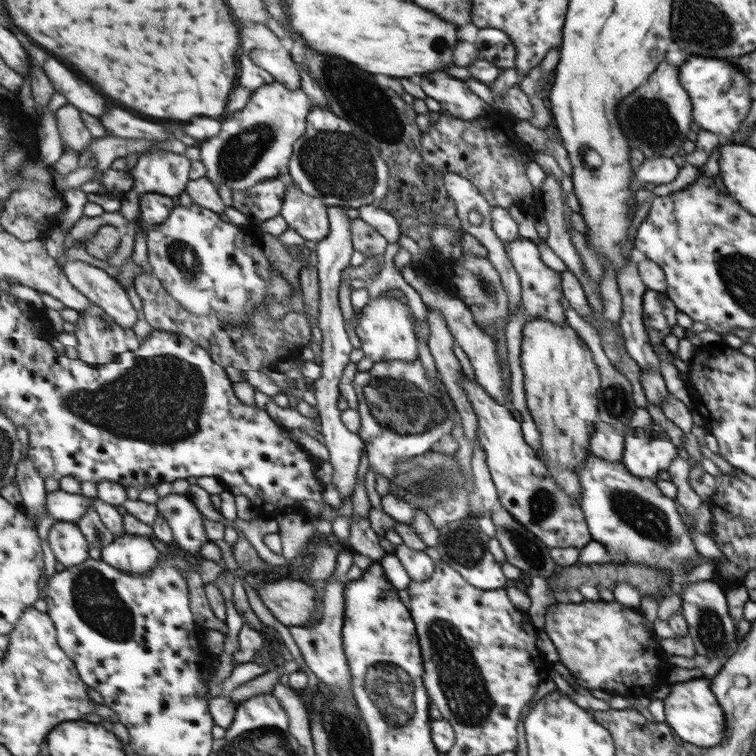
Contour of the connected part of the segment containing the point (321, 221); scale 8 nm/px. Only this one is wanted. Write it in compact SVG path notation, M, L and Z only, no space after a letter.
M288 180L280 216L288 223L288 229L300 234L305 241L316 244L324 241L330 233L330 219L323 201L306 195Z

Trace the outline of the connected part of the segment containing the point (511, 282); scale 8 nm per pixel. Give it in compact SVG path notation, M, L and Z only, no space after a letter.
M445 173L441 179L444 188L447 190L447 195L450 195L456 202L456 210L458 212L458 218L461 224L464 234L468 233L474 238L478 239L478 242L486 249L488 249L487 258L492 267L498 271L500 279L502 280L503 287L507 290L509 300L509 314L510 318L517 314L518 305L521 304L521 283L519 275L514 271L510 259L508 259L508 253L506 252L505 242L500 240L494 230L492 229L492 206L482 197L479 190L467 179L459 174Z

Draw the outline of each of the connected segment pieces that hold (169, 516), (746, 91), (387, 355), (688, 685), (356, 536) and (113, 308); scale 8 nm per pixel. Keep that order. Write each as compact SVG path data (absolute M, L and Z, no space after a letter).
M172 493L167 497L161 498L158 503L161 516L167 521L173 531L175 544L190 556L200 557L204 544L209 542L204 530L205 516L200 507L194 504L188 494Z
M690 56L680 65L680 84L688 93L692 103L692 120L701 129L718 134L723 141L731 141L740 128L740 120L746 118L752 106L749 78L736 66L724 62L722 58L702 58Z
M381 294L378 298L370 298L359 316L359 327L355 330L362 343L362 351L372 362L402 361L411 362L418 358L418 340L414 334L414 324L410 320L410 312L406 305L398 299L390 299Z
M693 678L685 682L674 683L672 692L663 699L665 722L676 731L681 741L700 748L720 746L728 738L726 729L727 716L722 704L712 694L710 684L704 678Z
M367 518L352 520L350 525L350 538L348 545L352 551L368 556L376 563L379 563L388 554L381 545L381 535L370 527Z
M68 256L64 270L72 285L104 308L124 328L132 329L138 324L138 310L134 308L127 288L106 270L74 260L72 256Z

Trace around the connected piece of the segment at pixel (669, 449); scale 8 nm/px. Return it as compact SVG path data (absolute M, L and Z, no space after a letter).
M626 427L623 433L626 443L621 462L633 476L656 480L659 472L668 470L678 456L677 448L664 431L656 436L646 428Z

